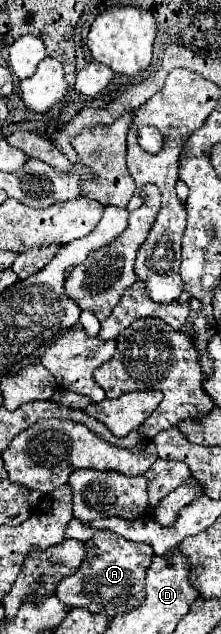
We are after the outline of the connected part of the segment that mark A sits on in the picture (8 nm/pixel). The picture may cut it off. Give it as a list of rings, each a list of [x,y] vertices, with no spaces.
[[[98,530],[98,534],[94,534],[94,538],[86,544],[92,548],[92,552],[88,552],[88,558],[72,576],[64,578],[58,584],[56,596],[60,602],[64,602],[68,608],[80,606],[90,612],[106,614],[110,618],[136,608],[144,598],[144,576],[152,562],[152,546],[130,542],[120,534],[108,530]]]

